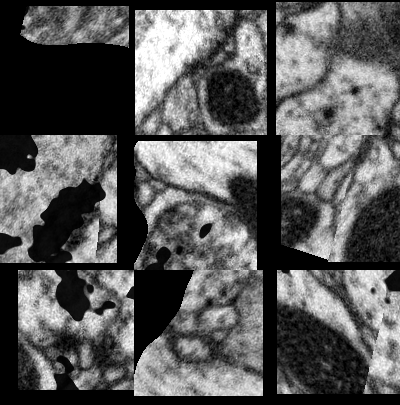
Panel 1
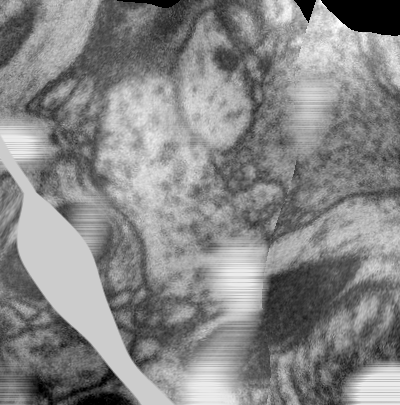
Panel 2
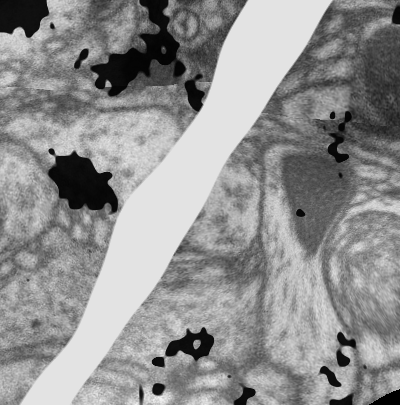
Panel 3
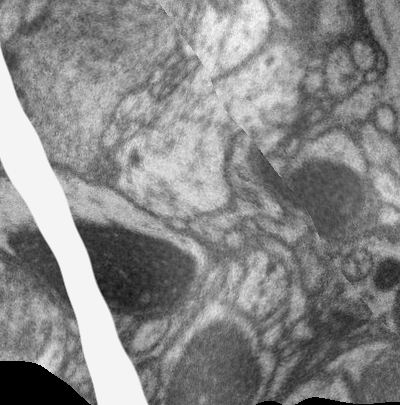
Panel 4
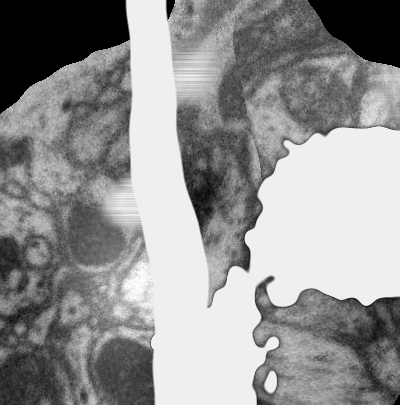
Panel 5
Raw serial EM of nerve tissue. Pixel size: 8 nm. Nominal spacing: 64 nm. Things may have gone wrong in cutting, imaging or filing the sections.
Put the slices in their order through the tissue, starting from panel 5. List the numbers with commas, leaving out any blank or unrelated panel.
5, 3, 4, 2, 1

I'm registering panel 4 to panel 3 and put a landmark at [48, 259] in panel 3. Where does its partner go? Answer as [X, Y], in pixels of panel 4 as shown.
[157, 27]

